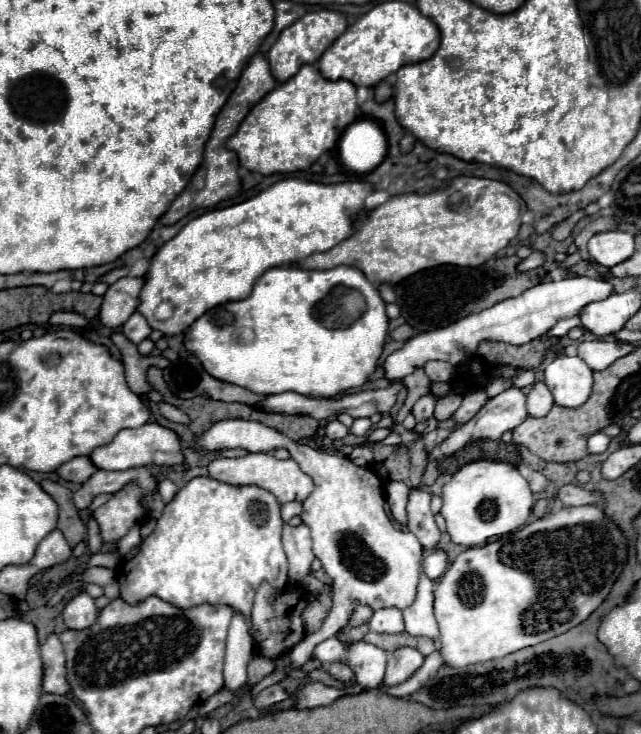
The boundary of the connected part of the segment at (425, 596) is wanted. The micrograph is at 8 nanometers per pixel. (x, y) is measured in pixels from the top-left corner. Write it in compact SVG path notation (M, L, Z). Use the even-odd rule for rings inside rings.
M420 574L418 590L414 602L402 610L404 614L404 628L412 636L428 636L428 638L438 638L438 624L434 618L434 582L426 576Z

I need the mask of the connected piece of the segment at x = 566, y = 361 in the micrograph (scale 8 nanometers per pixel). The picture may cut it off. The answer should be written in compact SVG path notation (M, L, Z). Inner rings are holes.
M558 356L546 366L544 374L544 382L550 388L554 402L560 406L578 408L592 392L592 370L578 356Z

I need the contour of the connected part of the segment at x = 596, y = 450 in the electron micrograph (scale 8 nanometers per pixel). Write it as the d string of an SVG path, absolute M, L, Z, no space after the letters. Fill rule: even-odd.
M600 432L592 434L588 438L588 452L590 454L602 454L608 448L608 444L610 444L610 438L606 434L600 434Z

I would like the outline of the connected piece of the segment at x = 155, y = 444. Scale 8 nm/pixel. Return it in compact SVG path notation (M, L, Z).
M148 422L134 430L120 430L110 444L96 448L90 454L90 458L100 470L130 470L130 468L150 466L150 464L176 466L184 462L184 454L180 450L182 450L182 442L174 430L164 428L156 422Z

